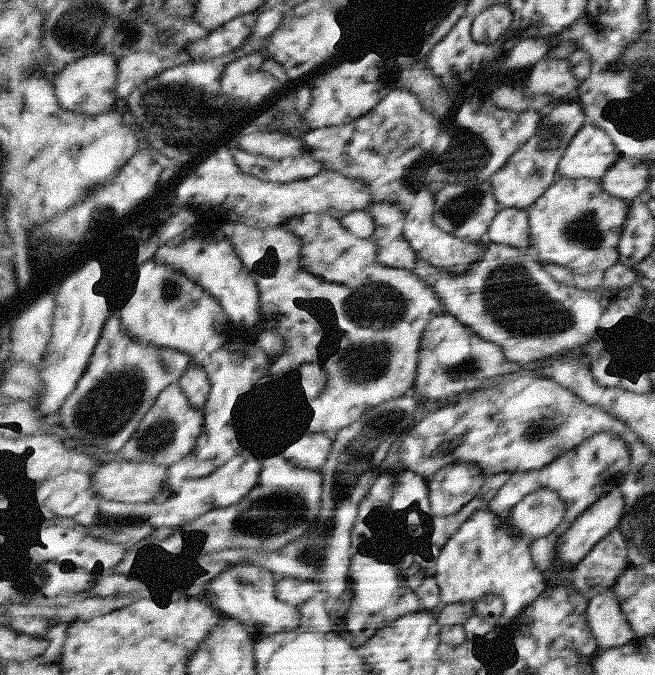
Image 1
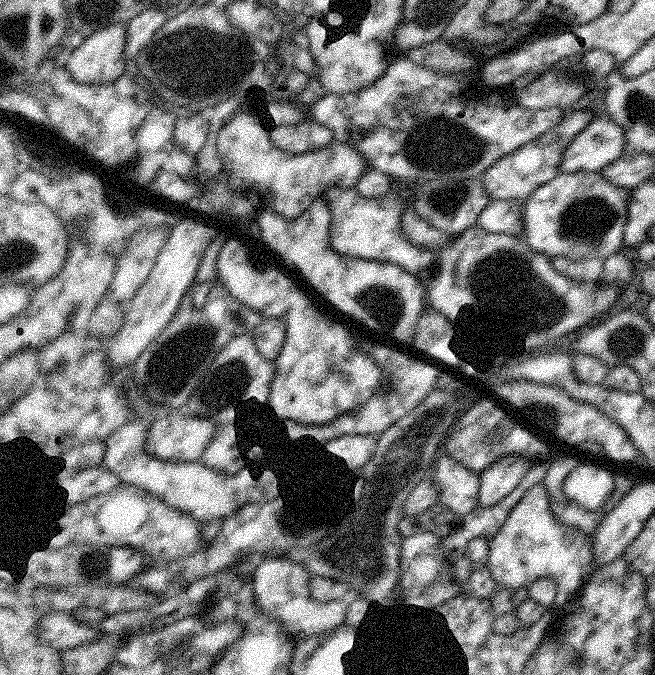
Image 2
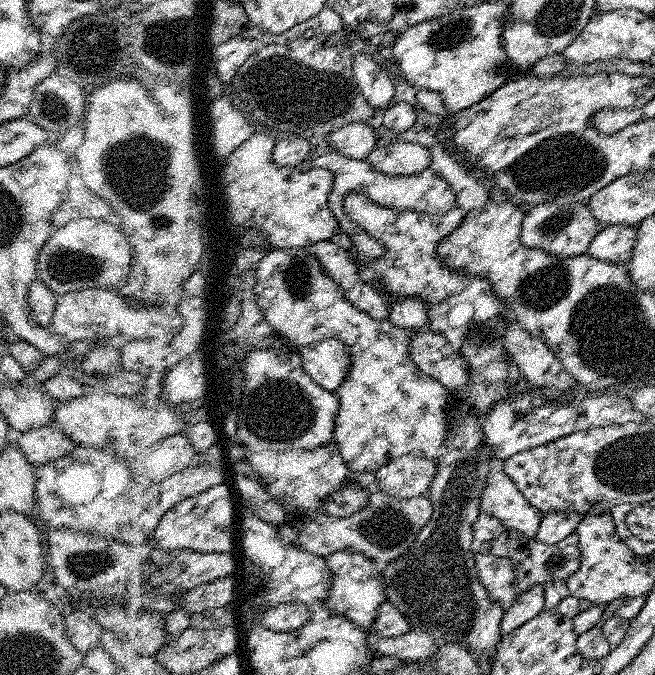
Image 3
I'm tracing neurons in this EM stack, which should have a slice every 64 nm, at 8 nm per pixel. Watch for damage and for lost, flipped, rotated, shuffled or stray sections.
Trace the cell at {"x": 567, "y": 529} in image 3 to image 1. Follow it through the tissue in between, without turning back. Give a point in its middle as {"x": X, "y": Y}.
{"x": 455, "y": 485}

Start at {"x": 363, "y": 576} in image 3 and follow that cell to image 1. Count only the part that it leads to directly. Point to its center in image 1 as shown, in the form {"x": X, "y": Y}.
{"x": 246, "y": 595}

